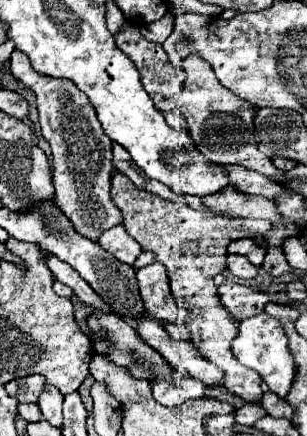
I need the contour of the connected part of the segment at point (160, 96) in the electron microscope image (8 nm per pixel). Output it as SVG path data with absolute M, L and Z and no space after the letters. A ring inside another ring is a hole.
M124 22L122 24L122 30L116 32L114 36L116 40L116 46L134 62L138 74L140 74L140 80L144 84L144 90L150 94L150 98L154 100L154 106L164 112L164 110L174 110L176 108L176 96L180 94L180 90L184 88L184 72L182 70L176 70L170 62L168 62L168 56L164 52L164 48L160 44L152 44L148 42L140 32L138 28L134 28L130 22Z

